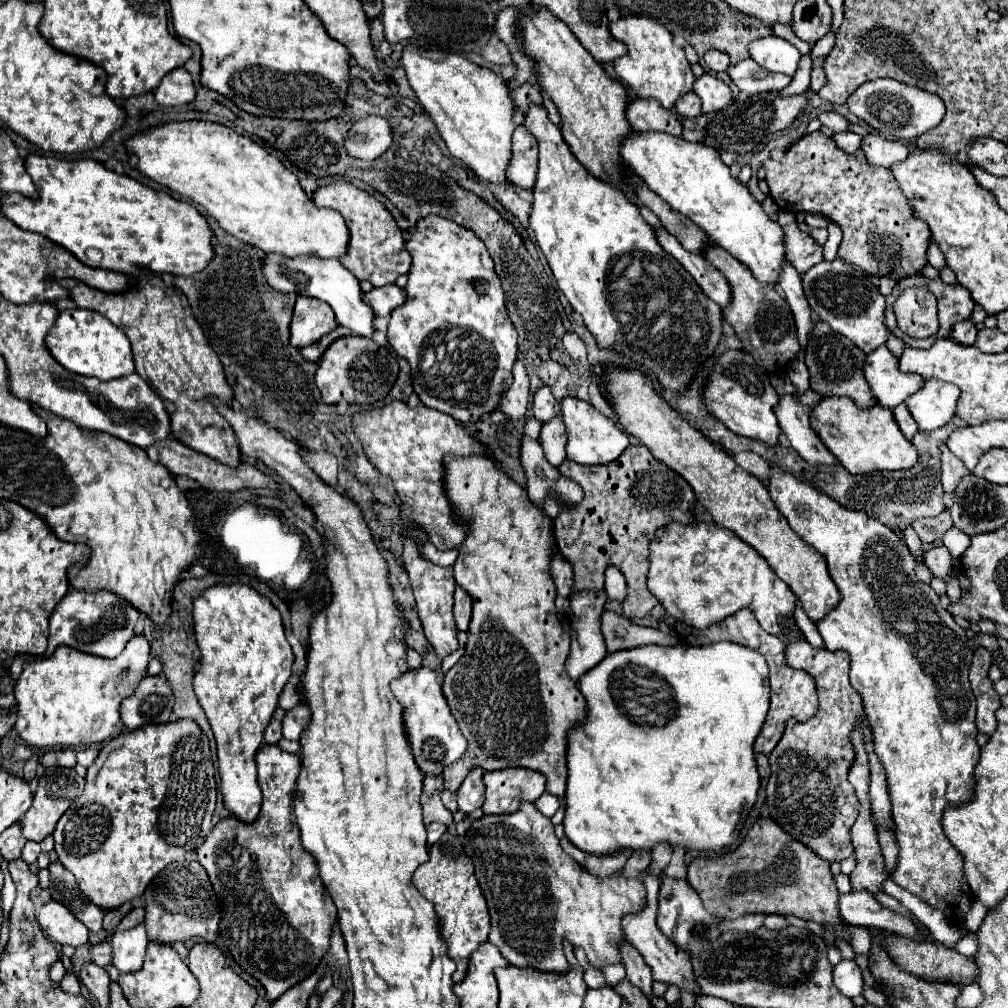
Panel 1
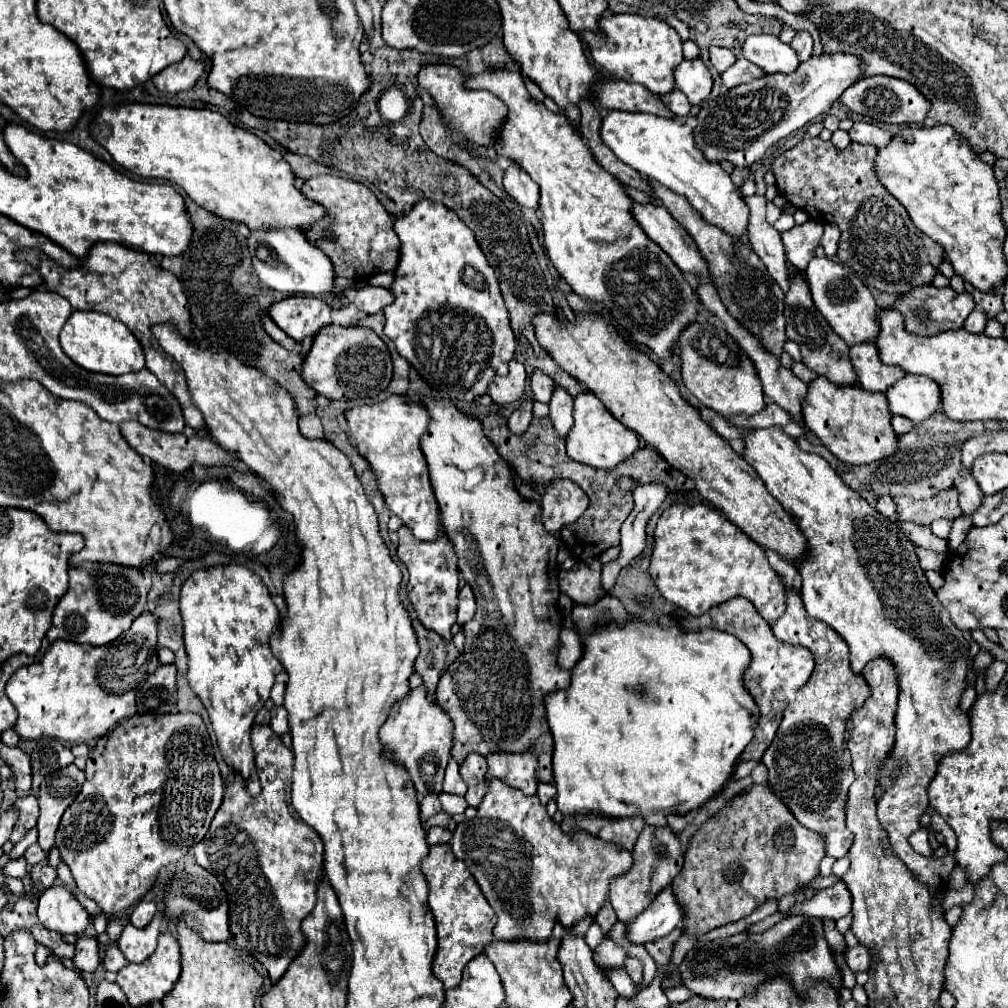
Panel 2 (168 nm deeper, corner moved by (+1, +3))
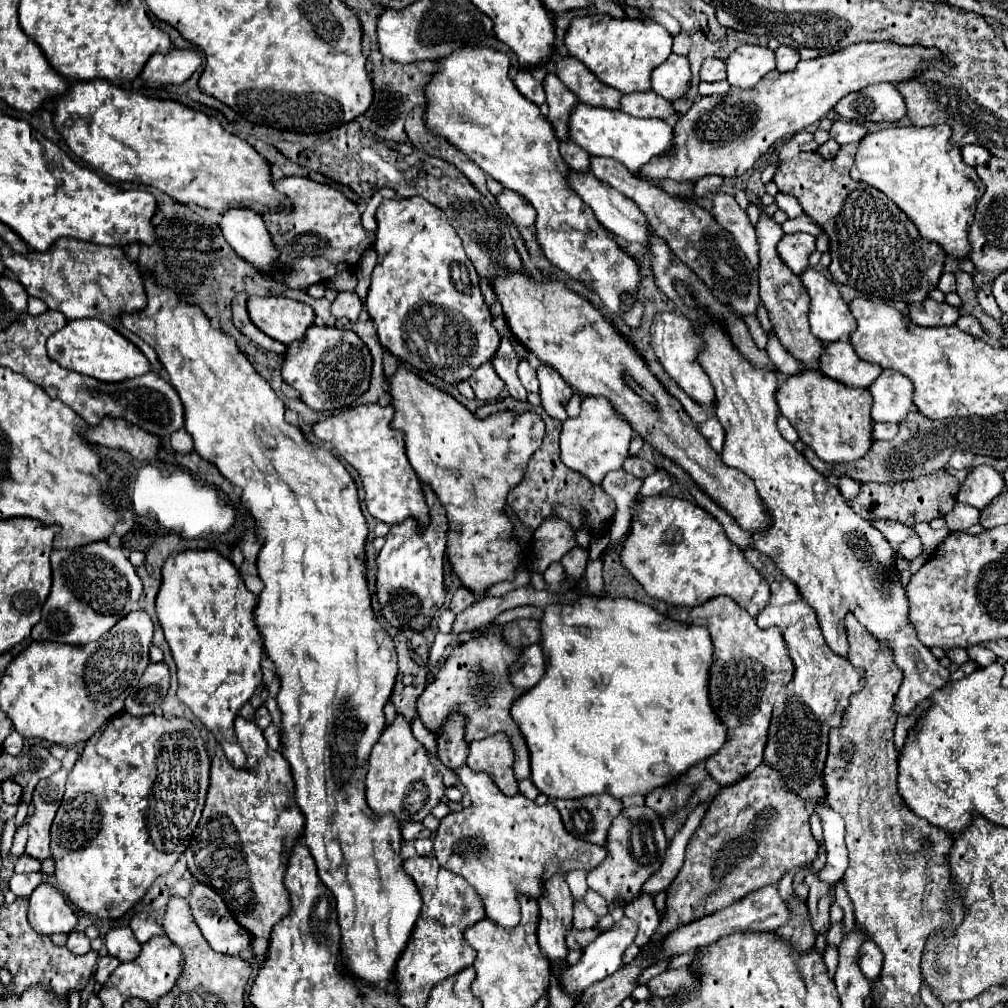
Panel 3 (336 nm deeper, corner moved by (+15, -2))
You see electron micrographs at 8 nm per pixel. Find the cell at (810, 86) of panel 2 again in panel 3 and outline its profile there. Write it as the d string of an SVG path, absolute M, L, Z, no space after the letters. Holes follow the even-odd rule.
M864 42L822 58L800 60L790 72L772 70L764 76L764 82L752 90L732 86L726 96L702 96L674 126L674 154L654 158L642 166L642 176L650 182L660 178L696 182L706 174L742 176L776 140L794 136L806 126L826 118L826 114L846 94L876 82L894 84L898 80L906 80L920 70L922 60L934 62L940 58L944 56L936 48Z

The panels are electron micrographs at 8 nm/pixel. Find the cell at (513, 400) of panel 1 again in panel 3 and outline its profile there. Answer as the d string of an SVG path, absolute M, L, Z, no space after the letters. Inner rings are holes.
M490 362L480 366L470 378L468 378L474 394L482 402L496 402L500 398L500 392L504 390L504 382L496 374Z

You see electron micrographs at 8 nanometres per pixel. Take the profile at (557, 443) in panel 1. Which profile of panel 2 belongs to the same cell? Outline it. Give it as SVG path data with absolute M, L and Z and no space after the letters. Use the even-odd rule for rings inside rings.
M556 387L550 399L550 419L554 423L554 429L560 435L568 435L570 427L572 427L572 407L574 407L574 397L570 393L566 393L564 387Z

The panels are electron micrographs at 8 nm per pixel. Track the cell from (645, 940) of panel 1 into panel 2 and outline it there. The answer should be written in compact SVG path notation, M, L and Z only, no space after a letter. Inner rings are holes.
M644 825L634 849L632 849L634 865L626 875L614 877L610 881L610 903L622 923L628 923L632 917L636 917L642 909L646 909L654 897L672 883L672 879L678 875L678 871L684 865L682 857L682 845L678 835L670 827L650 827Z

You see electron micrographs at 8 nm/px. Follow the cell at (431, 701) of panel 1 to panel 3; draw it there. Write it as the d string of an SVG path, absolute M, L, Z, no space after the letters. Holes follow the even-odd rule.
M396 714L394 722L384 728L370 754L366 774L366 800L370 808L378 816L392 812L400 820L400 824L410 820L422 822L442 800L442 796L442 774L430 764L428 750L414 738L410 722L402 714Z

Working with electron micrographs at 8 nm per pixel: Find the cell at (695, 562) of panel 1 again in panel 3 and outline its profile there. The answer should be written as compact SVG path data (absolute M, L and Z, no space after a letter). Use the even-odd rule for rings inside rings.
M648 496L638 504L638 520L624 542L620 560L650 598L694 608L726 594L752 618L770 602L768 582L732 544L720 522L700 506L674 496Z

